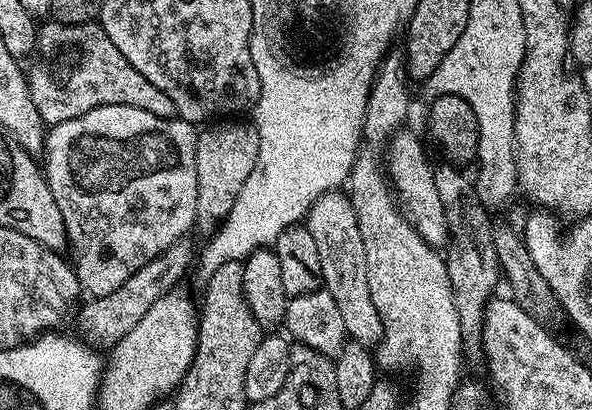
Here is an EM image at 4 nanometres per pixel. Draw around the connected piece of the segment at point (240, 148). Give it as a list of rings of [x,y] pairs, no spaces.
[[[222,120],[203,129],[195,139],[194,169],[197,180],[197,218],[195,227],[204,236],[213,235],[218,225],[225,220],[236,195],[248,180],[248,174],[256,164],[259,154],[259,132],[252,122]]]

